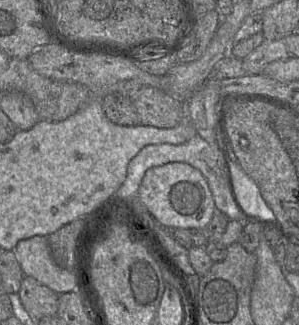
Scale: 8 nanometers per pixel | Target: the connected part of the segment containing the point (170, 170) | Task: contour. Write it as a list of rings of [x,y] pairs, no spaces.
[[[183,162],[148,169],[139,187],[139,200],[147,211],[168,228],[206,228],[215,212],[215,202],[203,174]]]

